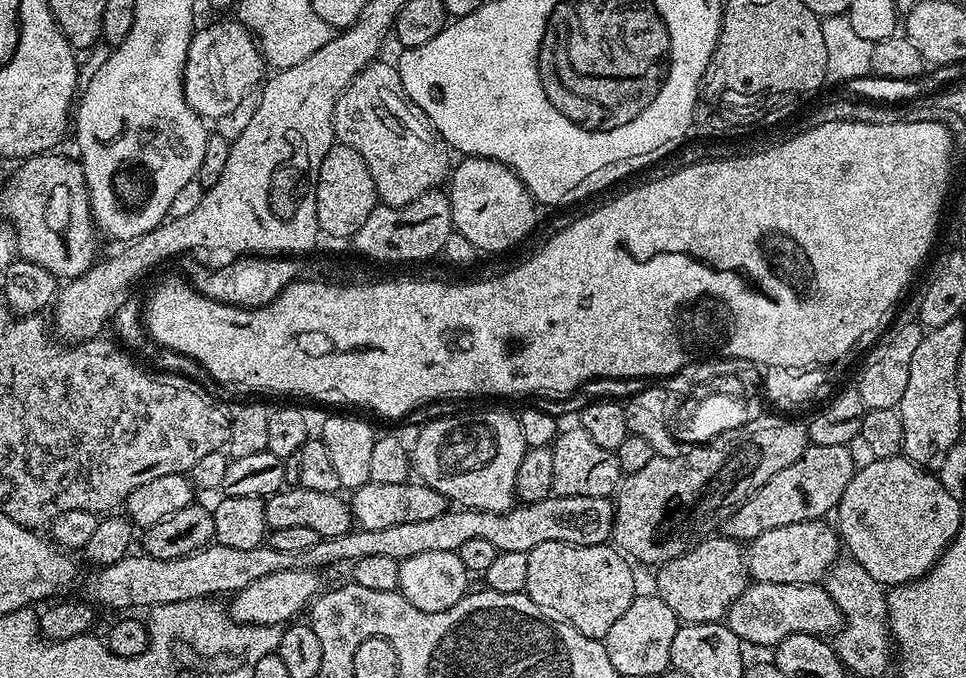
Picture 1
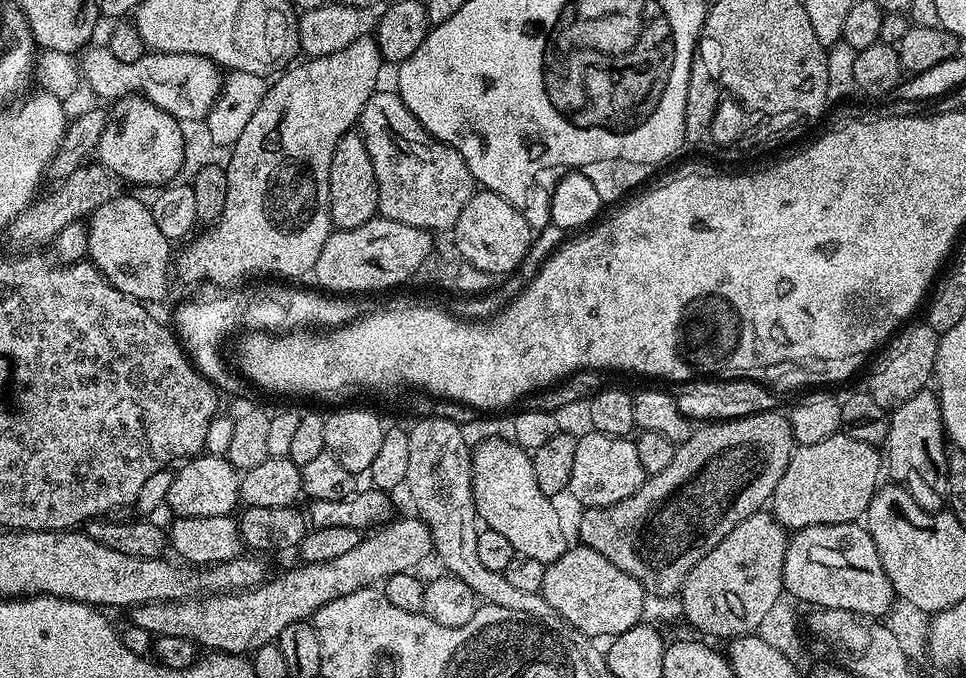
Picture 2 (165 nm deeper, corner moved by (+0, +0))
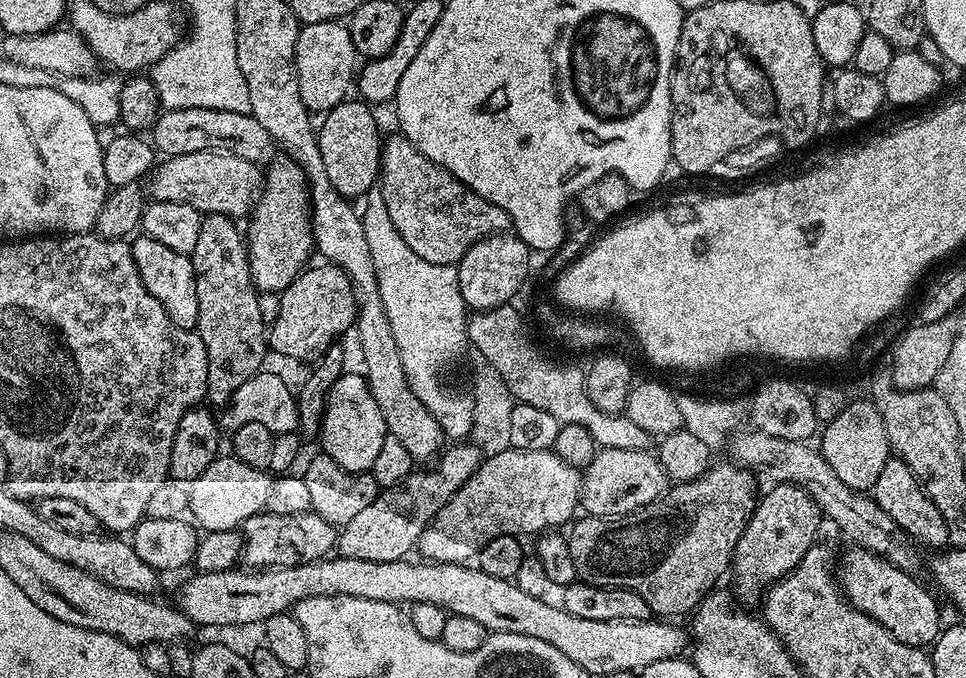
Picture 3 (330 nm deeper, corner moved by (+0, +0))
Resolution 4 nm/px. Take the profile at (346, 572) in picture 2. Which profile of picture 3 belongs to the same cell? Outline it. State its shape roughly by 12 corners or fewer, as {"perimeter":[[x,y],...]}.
{"perimeter":[[551,450],[489,455],[422,530],[428,562],[577,515],[577,469]]}

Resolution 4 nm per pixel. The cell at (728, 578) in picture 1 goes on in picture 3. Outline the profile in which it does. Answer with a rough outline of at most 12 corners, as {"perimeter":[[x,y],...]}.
{"perimeter":[[797,484],[757,499],[732,555],[735,595],[759,601],[817,543]]}

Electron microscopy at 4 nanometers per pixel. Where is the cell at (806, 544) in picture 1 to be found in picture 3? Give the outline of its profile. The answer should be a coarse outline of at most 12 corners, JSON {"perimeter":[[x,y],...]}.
{"perimeter":[[857,546],[838,560],[848,603],[924,650],[942,631],[919,579]]}

